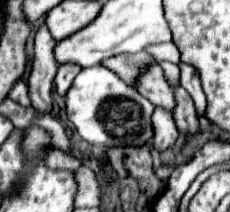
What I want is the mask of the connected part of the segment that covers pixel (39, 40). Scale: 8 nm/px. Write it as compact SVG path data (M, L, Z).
M42 23L34 35L34 67L28 79L30 99L32 107L38 113L48 113L52 109L52 81L58 71L58 63L54 63L54 37L50 37L50 31L46 29L46 23Z

